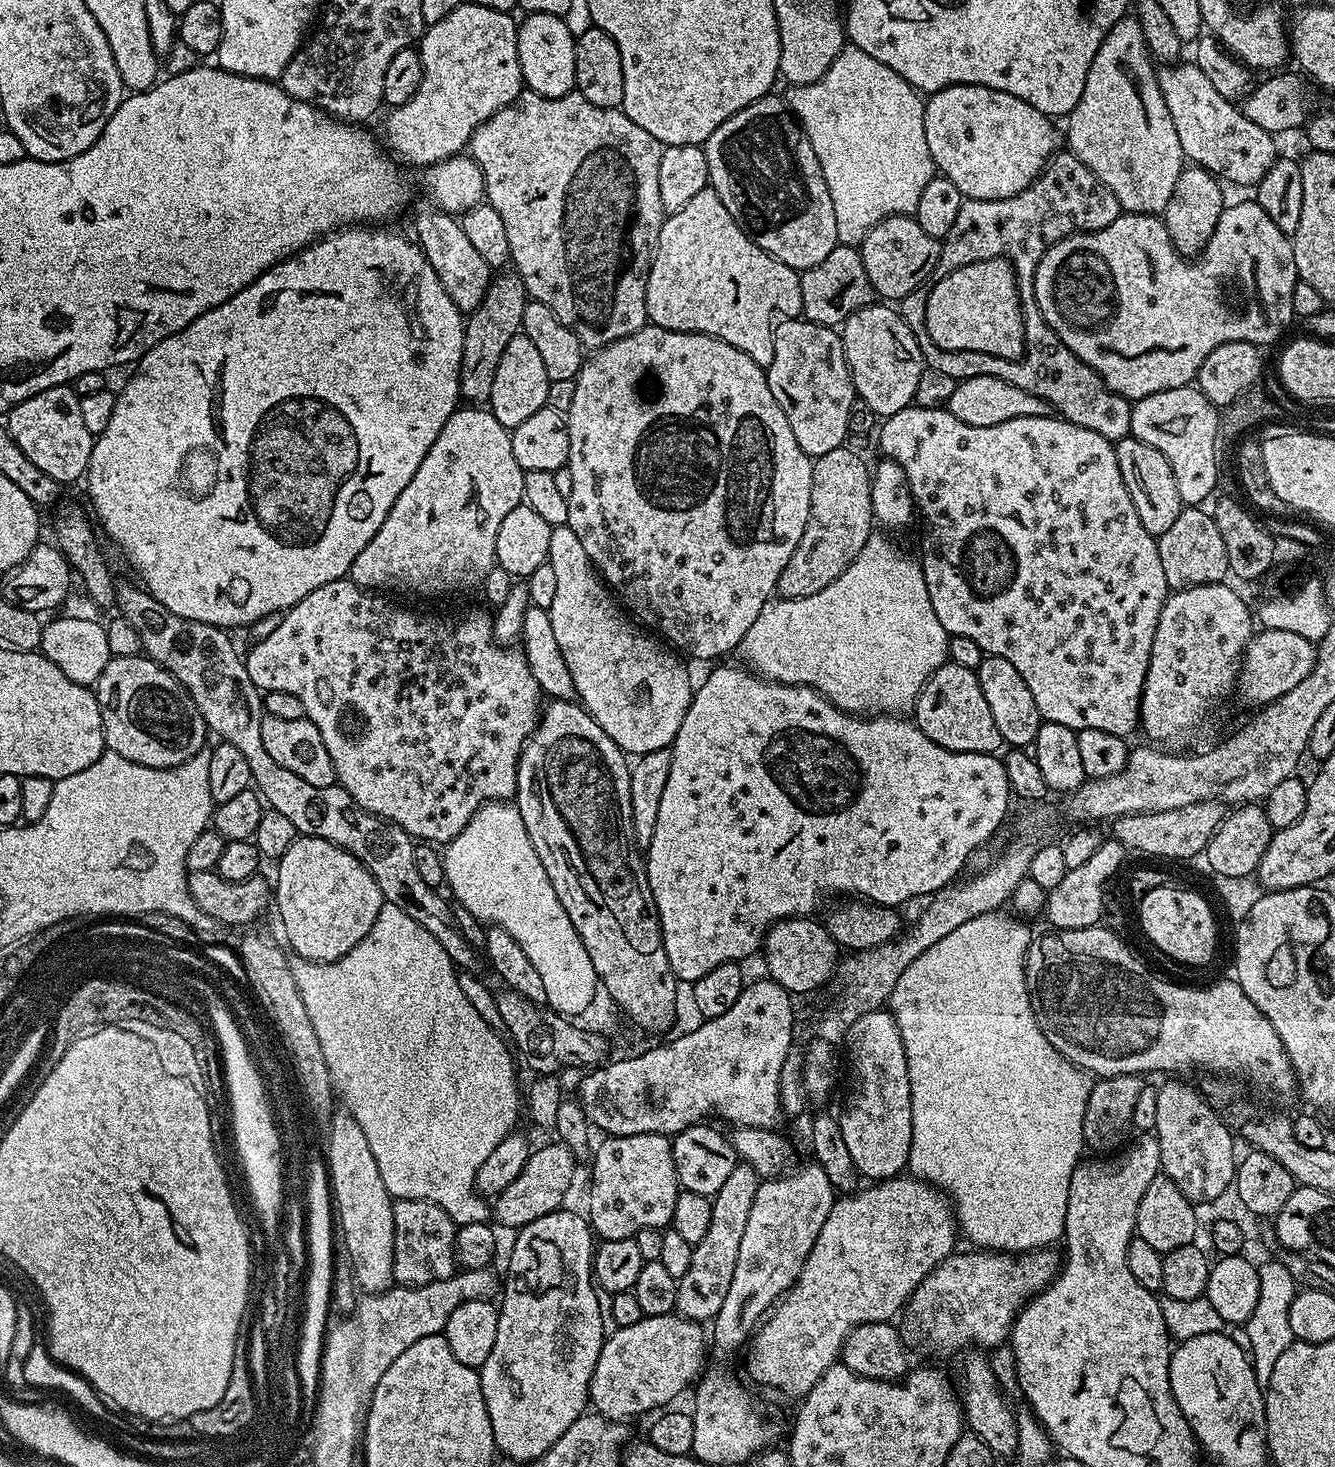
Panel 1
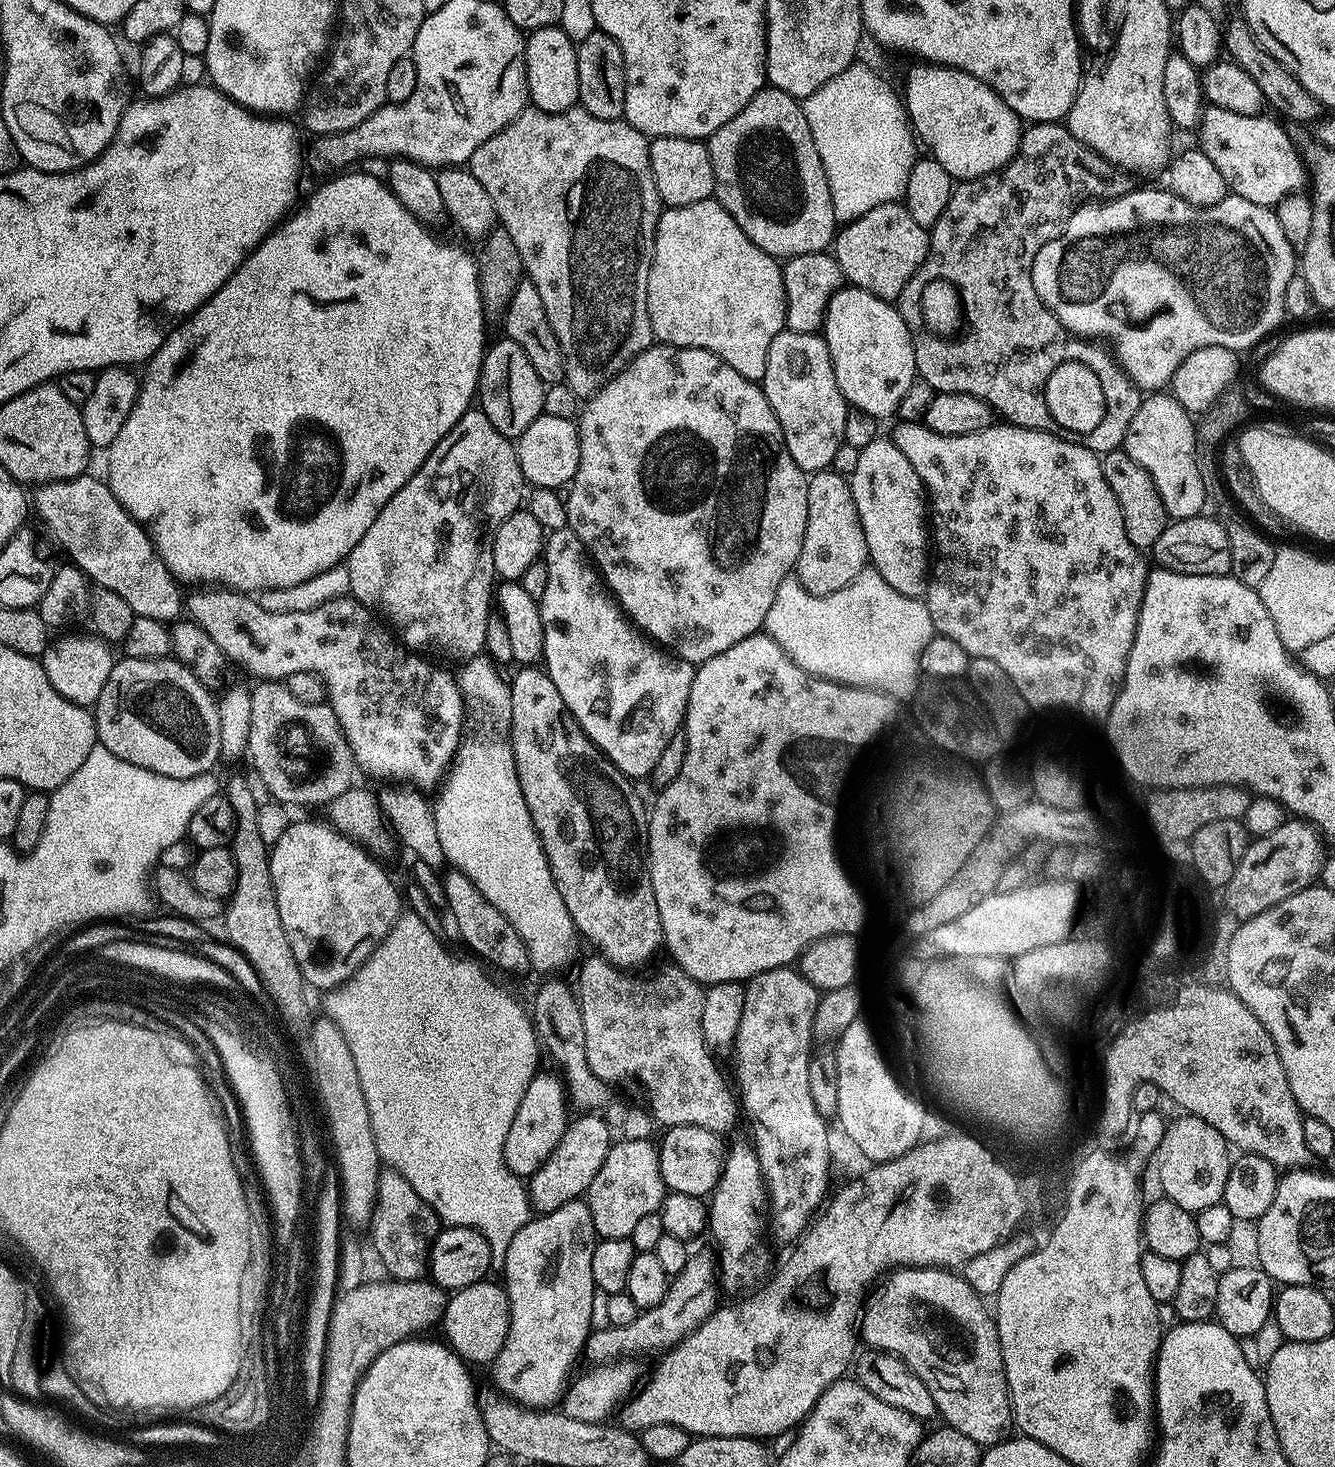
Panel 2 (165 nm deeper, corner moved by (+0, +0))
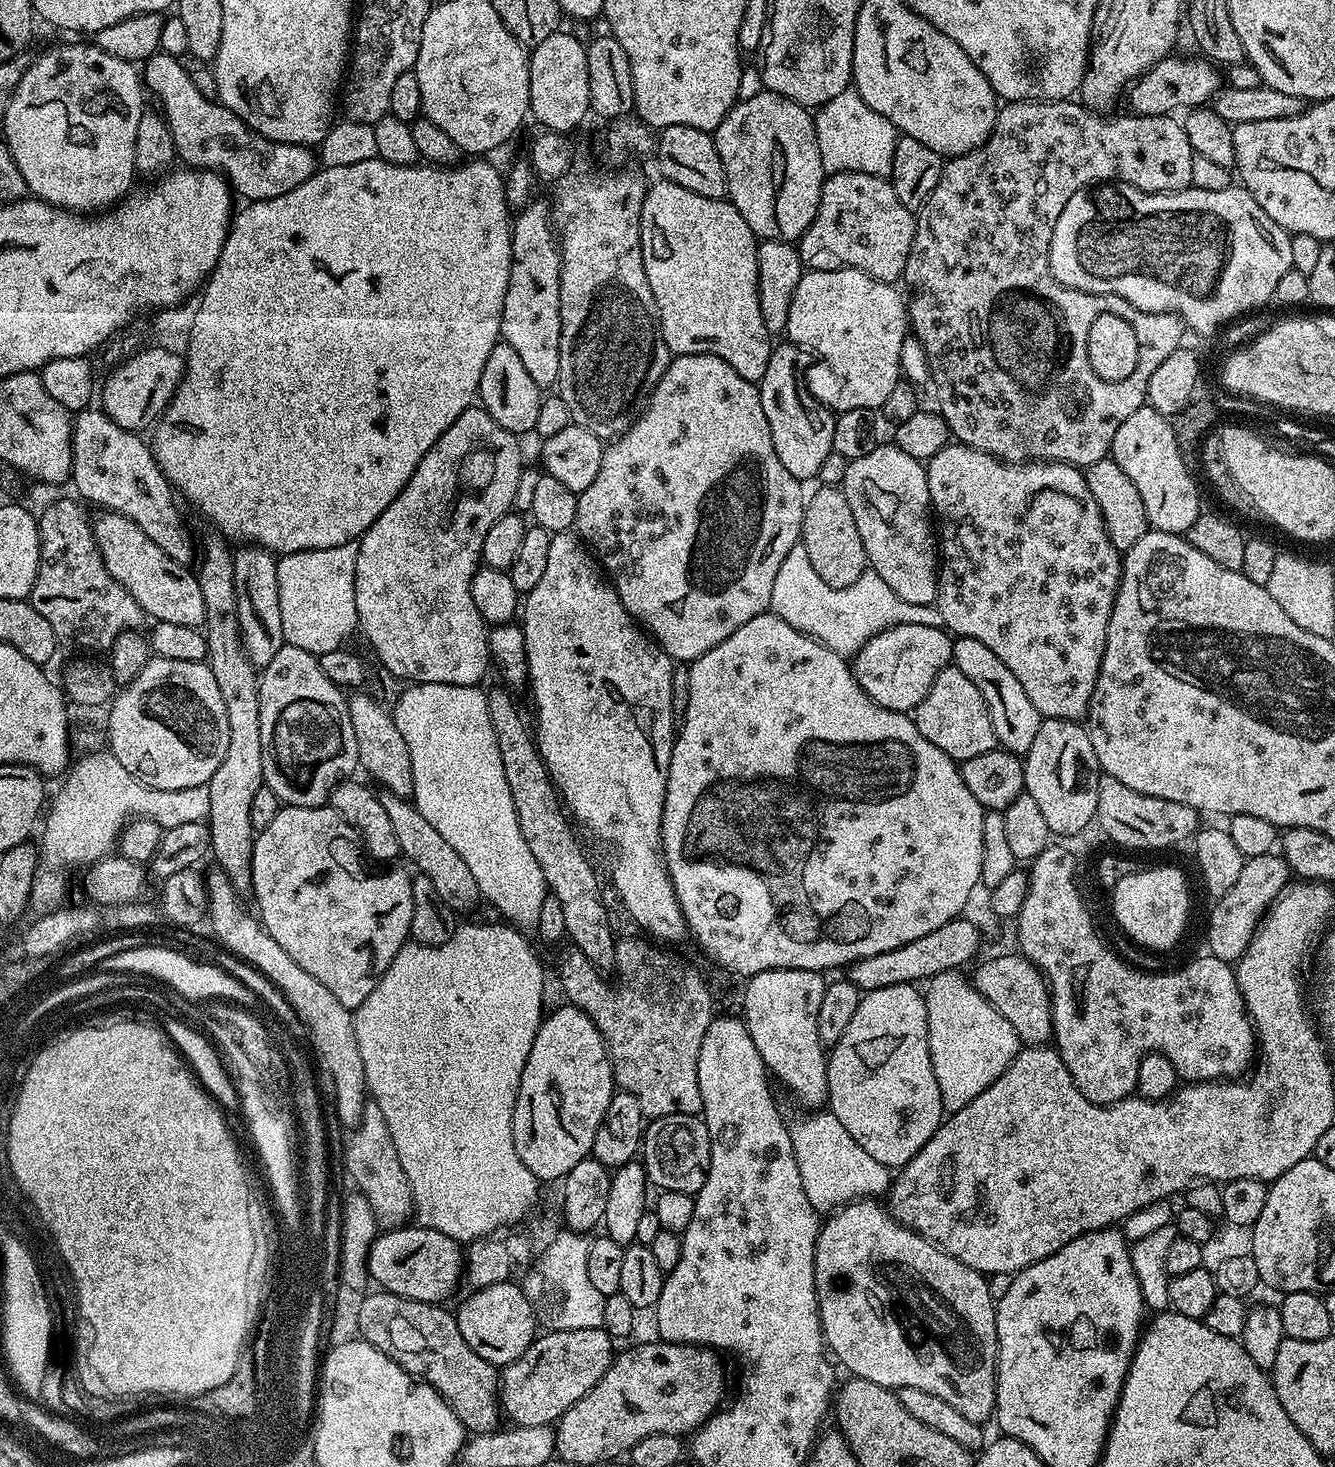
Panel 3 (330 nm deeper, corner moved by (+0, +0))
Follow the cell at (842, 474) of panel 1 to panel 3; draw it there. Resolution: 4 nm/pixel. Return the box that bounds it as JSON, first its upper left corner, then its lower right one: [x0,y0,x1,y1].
[800,487,869,588]

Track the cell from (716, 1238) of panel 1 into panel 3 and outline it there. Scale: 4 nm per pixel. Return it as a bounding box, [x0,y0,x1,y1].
[500,1327,614,1426]

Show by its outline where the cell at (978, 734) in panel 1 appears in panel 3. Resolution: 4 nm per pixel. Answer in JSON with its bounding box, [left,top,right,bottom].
[914,666,997,762]

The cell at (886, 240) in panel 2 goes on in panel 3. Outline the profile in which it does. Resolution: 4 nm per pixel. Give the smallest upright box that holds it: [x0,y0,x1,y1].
[798,172,916,285]

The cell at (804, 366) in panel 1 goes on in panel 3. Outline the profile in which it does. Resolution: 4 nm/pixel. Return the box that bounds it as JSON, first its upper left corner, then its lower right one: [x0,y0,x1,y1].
[758,342,836,482]

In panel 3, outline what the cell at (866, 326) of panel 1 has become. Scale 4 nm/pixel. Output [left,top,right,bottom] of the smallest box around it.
[787,268,910,414]

